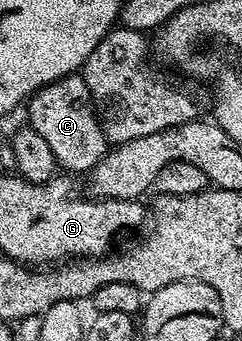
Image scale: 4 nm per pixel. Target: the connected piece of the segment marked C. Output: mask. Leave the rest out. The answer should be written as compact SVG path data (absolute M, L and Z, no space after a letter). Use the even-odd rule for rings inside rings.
M81 75L61 77L42 86L28 98L29 105L29 128L35 129L44 138L44 143L48 143L59 170L70 175L85 174L107 154L108 142L98 126L94 105L90 102L90 92Z

